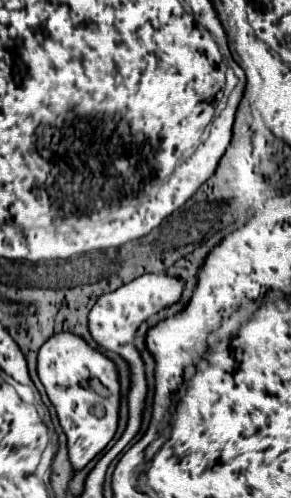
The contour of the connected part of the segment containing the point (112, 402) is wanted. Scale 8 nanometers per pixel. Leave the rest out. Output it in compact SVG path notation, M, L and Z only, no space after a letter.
M60 332L38 354L38 376L56 410L68 438L68 454L74 470L82 470L112 440L118 426L118 376L114 364L90 348L80 336Z

